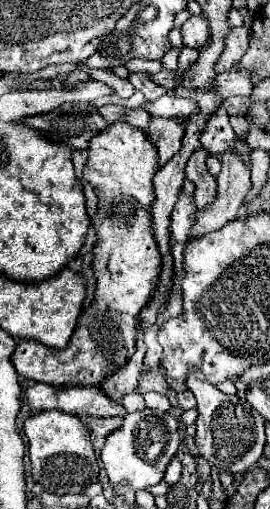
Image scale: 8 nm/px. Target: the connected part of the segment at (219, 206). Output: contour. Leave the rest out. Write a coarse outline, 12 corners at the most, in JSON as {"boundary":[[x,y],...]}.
{"boundary":[[221,154],[217,198],[197,212],[193,238],[237,220],[251,188],[239,156]]}

